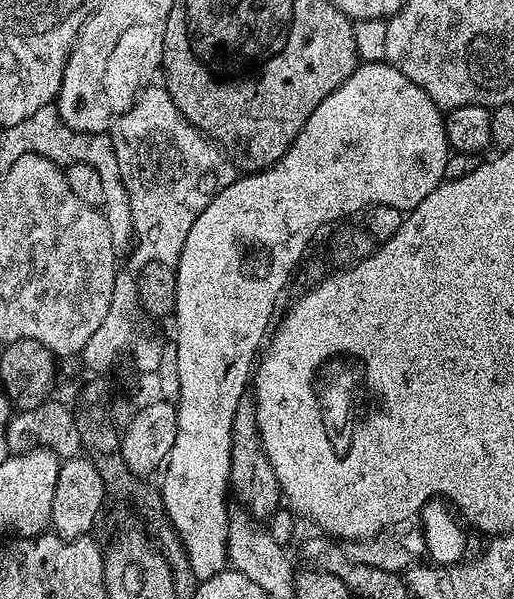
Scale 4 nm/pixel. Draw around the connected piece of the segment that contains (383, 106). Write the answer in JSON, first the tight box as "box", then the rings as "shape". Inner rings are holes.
{"box":[162,62,449,582],"shape":[[[363,62],[356,68],[352,76],[345,81],[313,114],[309,114],[309,122],[301,126],[301,134],[297,134],[295,141],[289,146],[289,150],[273,166],[266,168],[264,172],[253,172],[240,175],[221,194],[201,210],[201,218],[193,222],[193,230],[189,230],[189,238],[185,238],[185,246],[181,250],[181,258],[174,265],[175,277],[177,278],[177,306],[173,313],[175,320],[175,341],[173,347],[176,350],[177,376],[180,378],[180,394],[177,399],[177,438],[173,442],[173,450],[167,456],[167,463],[162,469],[163,484],[163,508],[167,511],[167,519],[175,527],[175,532],[187,551],[187,557],[191,563],[191,569],[196,581],[202,582],[221,574],[229,564],[227,558],[227,531],[229,530],[229,507],[227,508],[227,492],[231,488],[231,439],[233,438],[233,414],[237,414],[237,406],[248,395],[249,385],[253,380],[253,365],[261,352],[261,345],[268,339],[269,329],[272,327],[271,315],[279,304],[279,295],[287,288],[299,259],[307,252],[311,239],[319,232],[322,224],[334,225],[344,218],[351,218],[356,214],[373,206],[397,206],[404,210],[416,208],[433,190],[443,183],[445,174],[445,162],[449,155],[447,139],[445,138],[445,126],[443,125],[444,113],[401,70],[397,70],[392,64],[386,62]]]}

